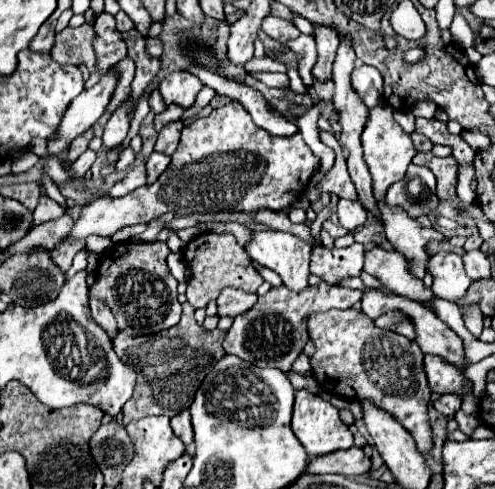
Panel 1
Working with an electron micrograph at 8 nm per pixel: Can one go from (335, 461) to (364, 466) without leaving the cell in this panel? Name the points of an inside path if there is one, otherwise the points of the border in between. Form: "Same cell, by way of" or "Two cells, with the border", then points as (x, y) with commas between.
Same cell, by way of (350, 461)

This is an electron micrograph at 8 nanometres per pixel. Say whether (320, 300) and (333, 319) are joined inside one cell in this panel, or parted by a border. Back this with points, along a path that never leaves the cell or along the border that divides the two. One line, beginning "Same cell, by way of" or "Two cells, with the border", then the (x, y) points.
Two cells, with the border (309, 338), (309, 332), (307, 329), (308, 316), (311, 316), (313, 313), (316, 312), (325, 312), (331, 310), (332, 308), (348, 309), (352, 307)

